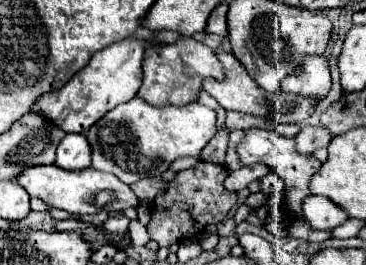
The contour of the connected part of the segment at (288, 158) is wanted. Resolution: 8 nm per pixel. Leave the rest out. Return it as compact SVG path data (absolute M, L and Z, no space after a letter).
M248 128L246 130L244 140L236 148L236 154L238 154L238 158L240 158L242 164L260 162L260 164L266 164L270 170L278 172L278 176L282 178L284 188L286 188L284 212L288 214L288 218L296 220L296 216L298 216L298 220L304 222L304 216L302 216L302 200L310 196L308 180L310 180L310 176L314 172L318 172L318 168L322 164L314 156L302 156L302 152L298 152L296 142L292 138L284 138L278 132L274 132L274 130L260 130L260 128Z

